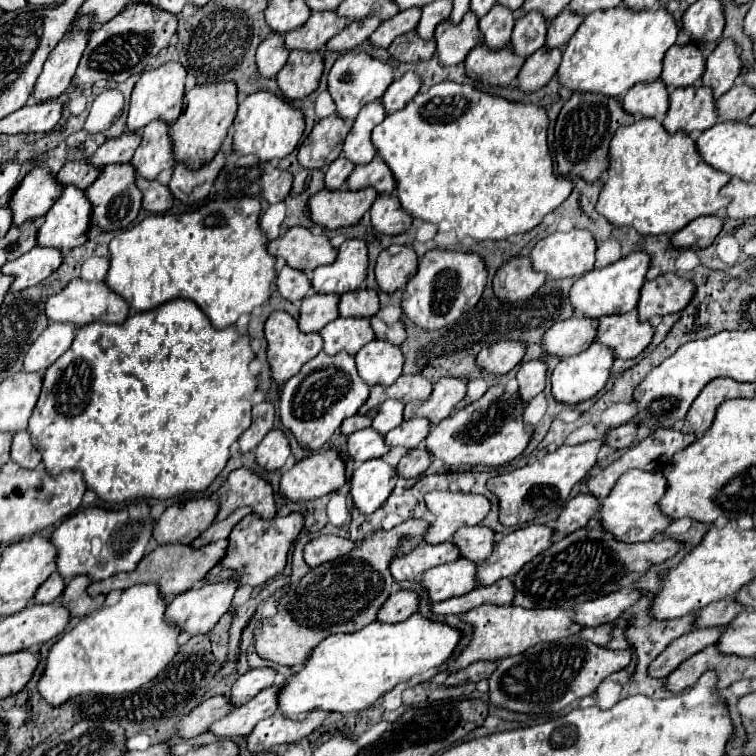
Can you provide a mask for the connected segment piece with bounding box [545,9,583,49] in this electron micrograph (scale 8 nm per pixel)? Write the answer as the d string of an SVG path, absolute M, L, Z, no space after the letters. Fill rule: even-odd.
M565 9L563 13L559 13L559 17L555 17L555 19L549 23L545 47L547 47L547 49L565 47L565 43L573 37L573 33L575 33L577 27L581 25L581 21L583 21L583 17L581 17L581 15L571 15L569 9Z

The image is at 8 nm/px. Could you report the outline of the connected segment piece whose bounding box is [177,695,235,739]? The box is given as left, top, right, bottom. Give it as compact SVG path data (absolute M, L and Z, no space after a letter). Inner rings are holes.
M213 695L211 699L207 699L205 703L201 703L199 707L195 707L179 725L177 731L181 737L189 739L189 737L197 737L199 733L209 731L209 727L223 719L225 713L231 713L235 707L231 705L227 695Z

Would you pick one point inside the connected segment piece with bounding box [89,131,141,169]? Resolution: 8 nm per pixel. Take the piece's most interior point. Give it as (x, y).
(117, 151)

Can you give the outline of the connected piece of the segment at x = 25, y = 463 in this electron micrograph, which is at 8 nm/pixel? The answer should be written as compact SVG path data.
M27 431L15 433L13 443L11 443L11 459L13 459L13 463L17 463L23 469L35 469L41 463L41 457L33 449L31 437Z

